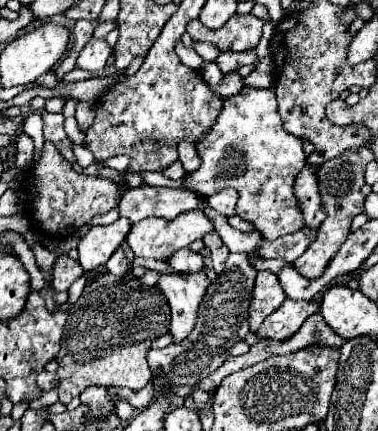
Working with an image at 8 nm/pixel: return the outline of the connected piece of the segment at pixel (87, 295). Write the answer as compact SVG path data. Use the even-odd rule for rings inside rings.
M105 275L97 281L89 283L83 291L83 295L73 303L69 311L69 319L63 331L61 351L57 355L57 375L59 375L59 401L67 405L73 397L81 395L87 387L99 385L99 387L129 387L133 391L143 389L151 379L151 369L147 365L147 351L151 349L151 343L165 335L169 331L169 305L167 299L157 287L129 287L125 281L117 281L113 287L113 281Z

